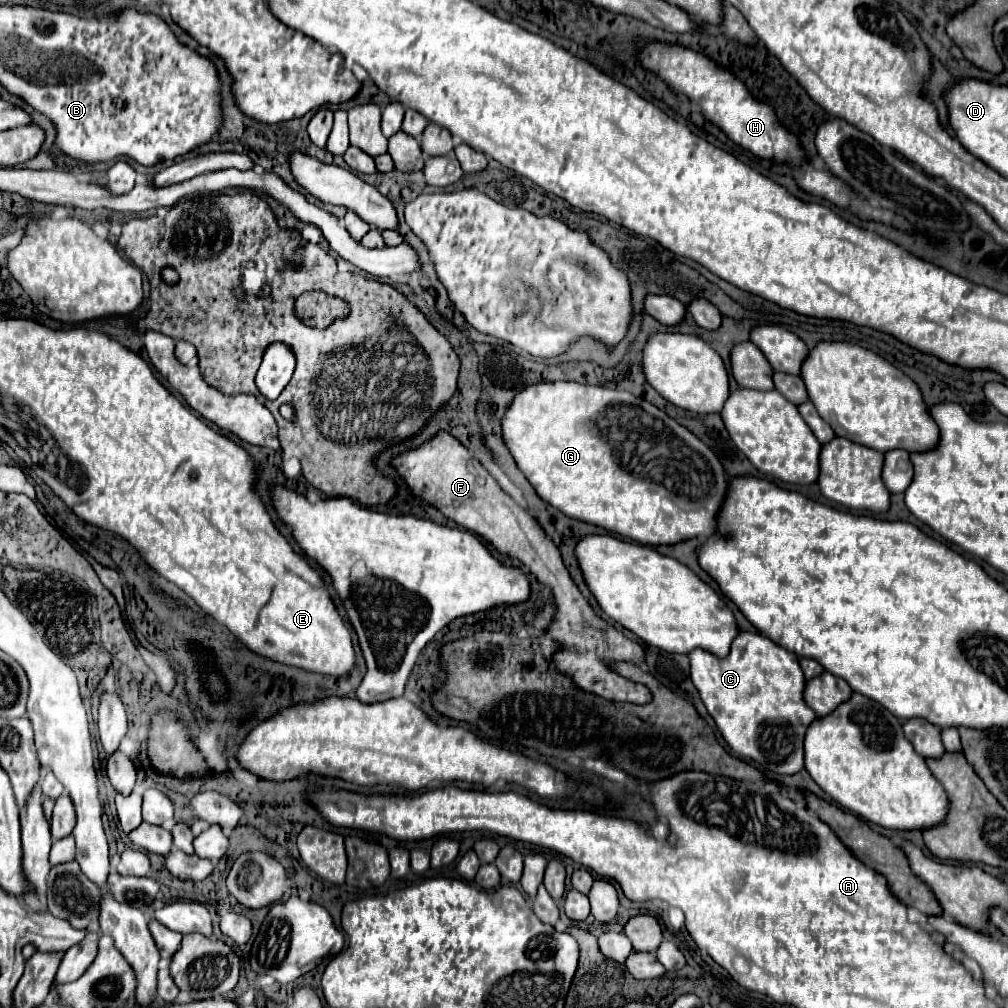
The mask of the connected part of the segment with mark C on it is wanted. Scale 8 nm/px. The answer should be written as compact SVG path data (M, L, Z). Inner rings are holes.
M739 631L727 657L717 657L703 649L693 649L687 657L691 663L693 685L697 687L709 715L715 719L723 739L739 757L753 759L767 771L781 775L793 775L803 769L803 737L809 723L817 719L817 713L803 701L805 677L795 653L779 647L761 633Z

